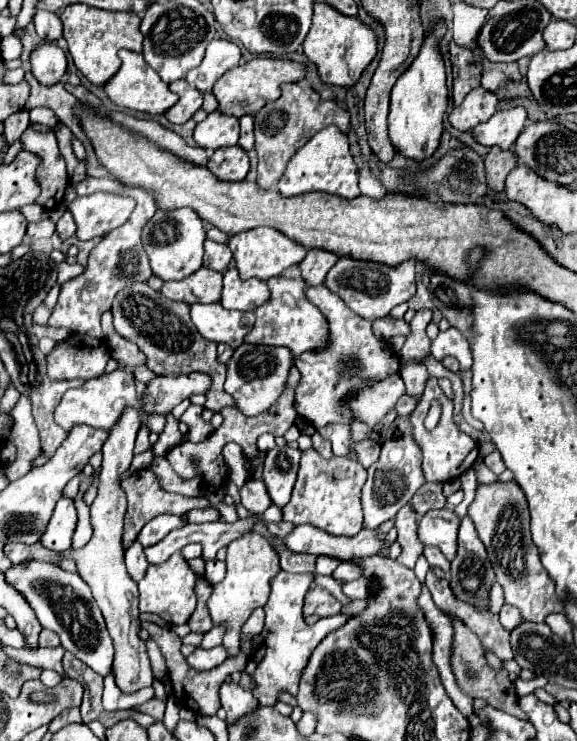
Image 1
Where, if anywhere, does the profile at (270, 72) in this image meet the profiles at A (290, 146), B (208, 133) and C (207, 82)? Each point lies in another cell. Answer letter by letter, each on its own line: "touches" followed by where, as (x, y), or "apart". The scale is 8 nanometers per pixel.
A: touches (278, 96)
B: touches (228, 113)
C: touches (222, 75)

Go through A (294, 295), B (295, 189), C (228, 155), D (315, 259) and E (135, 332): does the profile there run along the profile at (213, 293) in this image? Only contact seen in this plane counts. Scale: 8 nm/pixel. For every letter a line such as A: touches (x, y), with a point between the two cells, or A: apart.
A: apart
B: apart
C: apart
D: apart
E: touches (173, 299)

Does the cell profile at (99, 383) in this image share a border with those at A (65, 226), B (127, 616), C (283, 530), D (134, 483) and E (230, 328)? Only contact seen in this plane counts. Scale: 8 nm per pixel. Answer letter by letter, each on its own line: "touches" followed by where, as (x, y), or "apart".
A: apart
B: touches (123, 414)
C: apart
D: apart
E: apart

